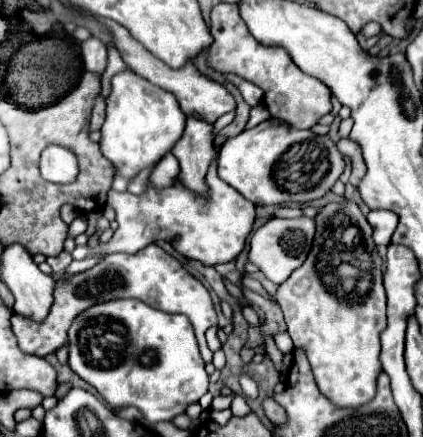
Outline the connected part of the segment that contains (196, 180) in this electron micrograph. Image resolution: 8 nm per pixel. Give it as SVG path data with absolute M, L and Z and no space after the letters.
M186 118L186 128L180 140L174 144L172 154L180 162L180 180L196 194L206 194L206 172L218 154L214 150L214 124L204 120Z

